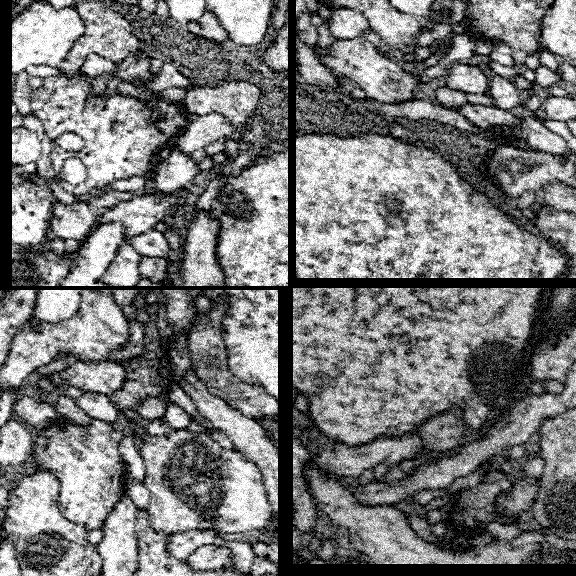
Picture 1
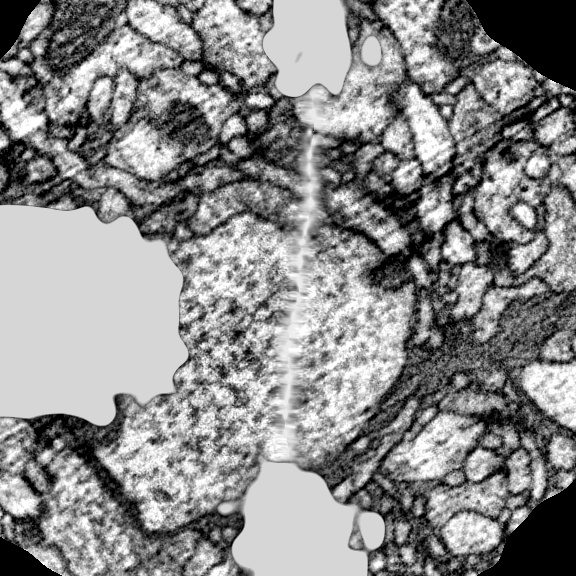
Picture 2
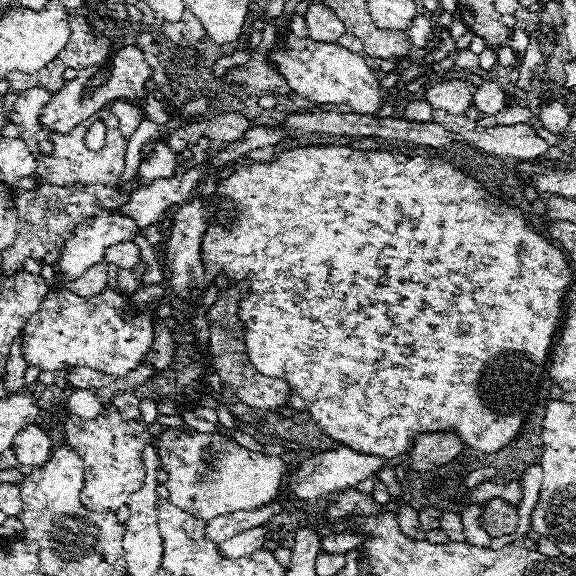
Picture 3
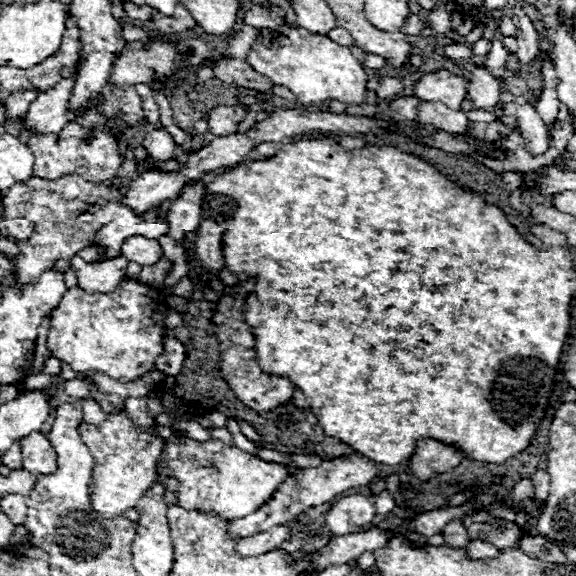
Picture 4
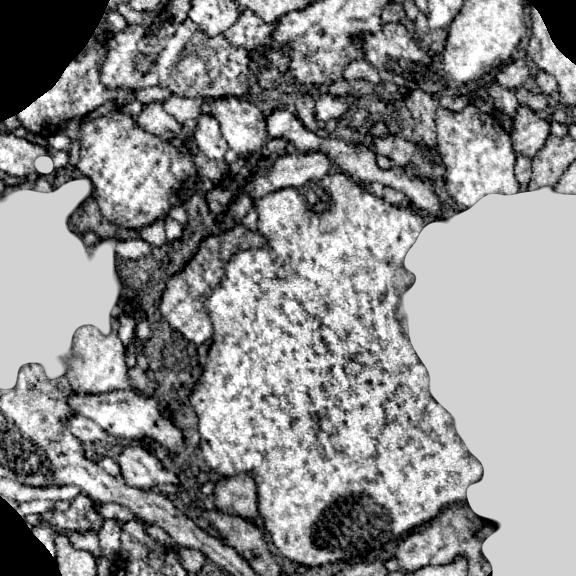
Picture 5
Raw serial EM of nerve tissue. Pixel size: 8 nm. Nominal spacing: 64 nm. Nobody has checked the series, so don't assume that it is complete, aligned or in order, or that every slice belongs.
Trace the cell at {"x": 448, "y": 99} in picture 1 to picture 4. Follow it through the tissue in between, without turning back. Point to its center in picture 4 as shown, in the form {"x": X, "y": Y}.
{"x": 402, "y": 109}

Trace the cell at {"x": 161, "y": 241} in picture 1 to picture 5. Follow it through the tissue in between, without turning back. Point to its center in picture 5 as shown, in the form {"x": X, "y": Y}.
{"x": 207, "y": 135}

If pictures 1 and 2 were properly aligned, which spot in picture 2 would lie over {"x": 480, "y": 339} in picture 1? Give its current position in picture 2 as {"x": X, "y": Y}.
{"x": 132, "y": 416}

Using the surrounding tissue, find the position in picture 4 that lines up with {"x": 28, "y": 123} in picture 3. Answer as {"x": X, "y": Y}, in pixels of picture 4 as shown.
{"x": 21, "y": 119}

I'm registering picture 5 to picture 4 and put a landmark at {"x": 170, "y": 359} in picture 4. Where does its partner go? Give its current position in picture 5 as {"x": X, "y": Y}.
{"x": 148, "y": 233}

